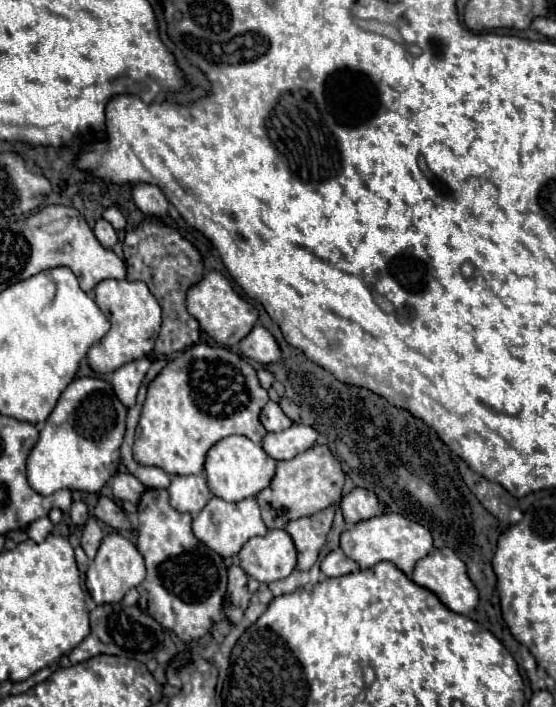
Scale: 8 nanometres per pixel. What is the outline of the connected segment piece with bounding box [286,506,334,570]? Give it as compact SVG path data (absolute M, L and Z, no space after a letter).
M334 506L312 514L308 518L298 518L296 522L288 522L286 532L292 536L294 546L298 550L298 568L310 570L318 560L318 552L326 542L326 534L334 520Z

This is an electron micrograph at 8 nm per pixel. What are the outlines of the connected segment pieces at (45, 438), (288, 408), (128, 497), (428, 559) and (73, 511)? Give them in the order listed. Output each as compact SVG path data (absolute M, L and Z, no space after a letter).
M76 378L60 396L28 456L26 470L30 486L44 496L62 488L100 492L120 464L124 430L126 408L116 398L112 386L100 378Z
M282 398L282 400L280 400L280 408L282 408L282 412L284 412L290 420L294 420L294 422L300 420L300 408L298 408L296 404L292 404L288 398Z
M118 472L110 483L113 495L118 500L138 502L140 500L140 494L144 492L144 486L138 482L137 478L134 478L130 473Z
M434 548L432 554L420 558L420 562L416 562L414 572L412 572L412 580L428 590L432 590L434 594L438 594L438 598L454 612L458 614L468 614L470 610L476 608L478 604L478 590L474 588L474 584L470 582L468 574L466 574L466 564L456 556L454 550L450 548Z
M74 502L72 508L70 508L70 516L72 516L74 524L78 524L78 526L86 524L86 520L88 520L88 506L84 502Z

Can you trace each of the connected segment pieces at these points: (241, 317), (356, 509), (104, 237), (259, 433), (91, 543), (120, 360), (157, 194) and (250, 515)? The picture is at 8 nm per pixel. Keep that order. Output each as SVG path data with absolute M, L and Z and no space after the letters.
M212 270L208 274L202 276L202 280L192 286L188 290L188 296L186 296L186 306L188 306L188 312L200 322L202 330L212 336L218 344L224 344L224 346L234 346L238 344L250 330L252 326L256 324L258 320L258 310L242 300L234 288L230 286L230 282L226 280L226 276L222 276L220 272Z
M354 488L352 492L348 492L342 498L340 508L344 512L344 520L350 520L352 524L380 514L380 504L376 494L368 492L366 488Z
M98 220L96 222L96 226L94 226L94 234L96 234L96 238L100 240L100 244L104 246L104 248L112 248L116 242L118 242L118 232L112 228L112 224L110 222L106 222L106 220Z
M196 344L176 354L148 386L146 402L142 406L142 414L136 426L134 460L142 466L158 466L170 476L202 474L206 454L218 440L232 434L242 434L256 444L262 442L266 430L260 422L260 410L266 402L268 392L258 384L256 370L246 360L222 346Z
M94 518L88 520L88 524L84 526L84 534L82 534L82 548L88 556L88 560L94 560L98 548L100 548L100 542L102 542L104 534L102 534L102 528L96 524Z
M104 280L96 286L96 304L108 316L110 330L108 334L88 350L88 366L96 374L110 374L124 366L126 362L146 358L160 332L160 304L150 294L144 282L130 282L130 280Z
M138 184L132 188L132 194L134 194L134 204L142 214L154 218L162 218L168 214L168 200L158 186Z
M212 498L204 510L192 520L192 532L198 540L202 540L208 548L216 550L222 558L236 556L240 552L240 546L248 542L252 536L264 536L268 528L264 526L264 520L260 516L260 506L254 498L246 498L240 502L226 502L222 498Z

